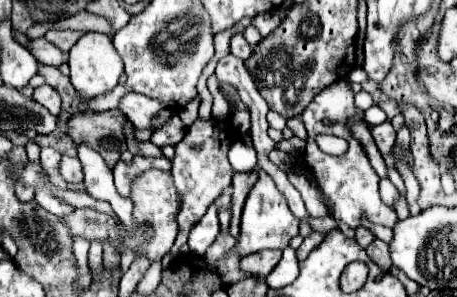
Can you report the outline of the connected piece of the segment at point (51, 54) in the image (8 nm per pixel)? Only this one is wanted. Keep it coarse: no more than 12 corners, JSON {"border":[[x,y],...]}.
{"border":[[46,38],[30,40],[30,52],[42,64],[60,66],[66,54]]}

